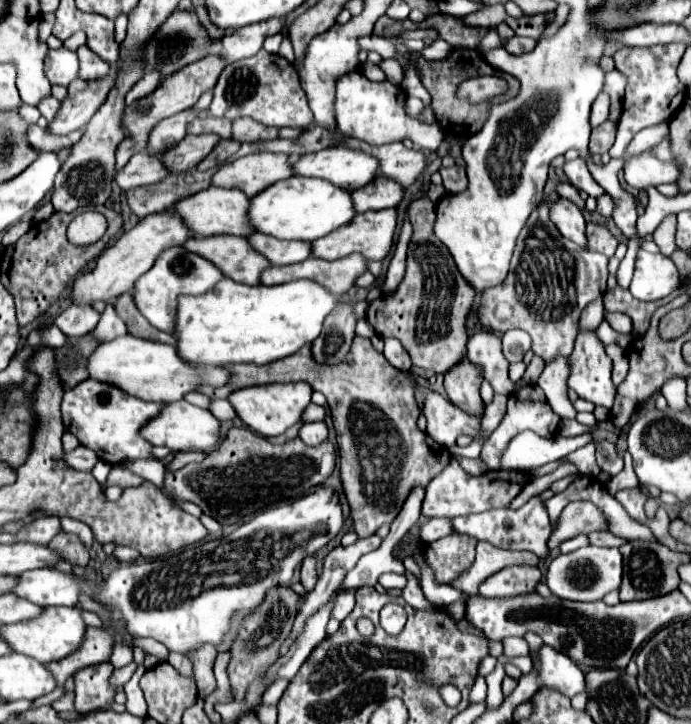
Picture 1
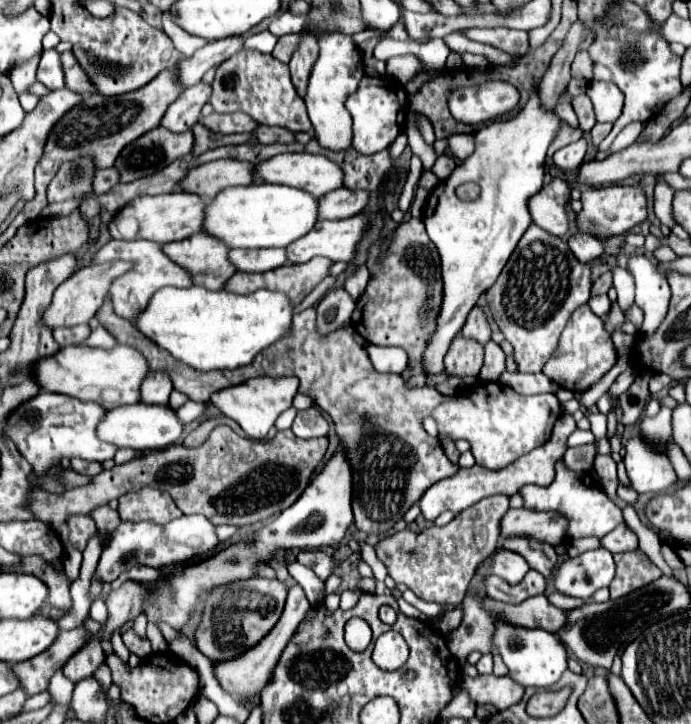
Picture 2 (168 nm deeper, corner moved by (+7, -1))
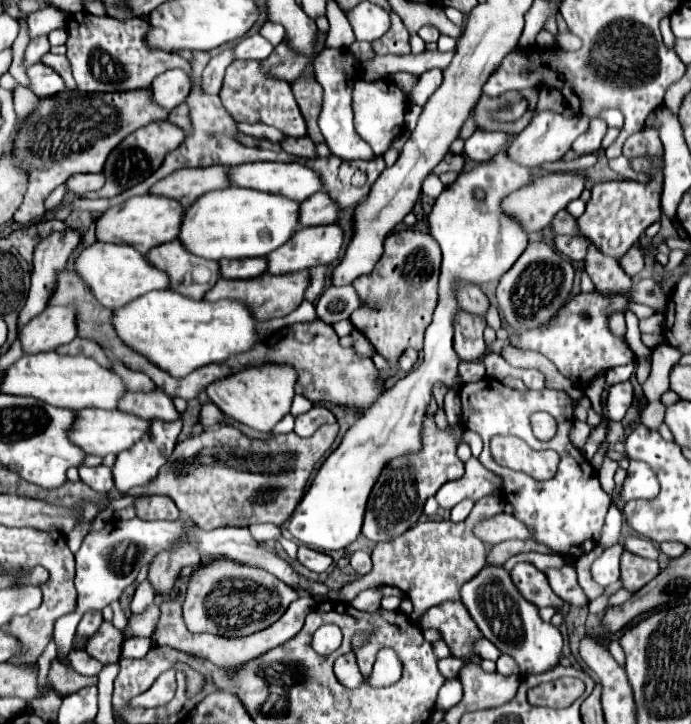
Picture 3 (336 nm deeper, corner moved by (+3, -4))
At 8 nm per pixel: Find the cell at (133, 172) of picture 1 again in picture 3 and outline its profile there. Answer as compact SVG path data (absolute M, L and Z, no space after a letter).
M86 173L86 175L74 175L66 187L68 191L74 191L74 193L88 193L88 191L98 191L102 189L104 185L104 177L102 173Z

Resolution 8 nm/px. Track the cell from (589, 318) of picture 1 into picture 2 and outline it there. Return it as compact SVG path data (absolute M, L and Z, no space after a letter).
M606 272L592 284L592 294L606 294L610 288L612 288L612 272Z

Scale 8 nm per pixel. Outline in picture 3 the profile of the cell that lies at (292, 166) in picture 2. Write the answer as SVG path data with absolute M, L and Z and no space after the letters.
M246 163L230 167L232 185L286 195L290 199L306 201L318 193L324 183L318 171L302 163Z

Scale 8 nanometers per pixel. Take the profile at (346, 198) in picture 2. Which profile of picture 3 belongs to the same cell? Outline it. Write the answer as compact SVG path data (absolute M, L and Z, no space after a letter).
M320 191L314 197L306 199L302 203L302 225L330 225L336 223L340 217L340 207L336 205L334 199L328 197L328 193Z

